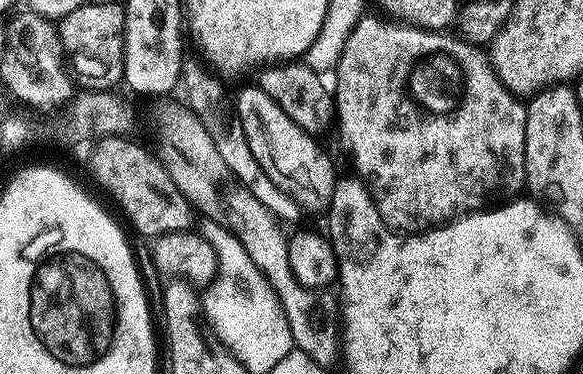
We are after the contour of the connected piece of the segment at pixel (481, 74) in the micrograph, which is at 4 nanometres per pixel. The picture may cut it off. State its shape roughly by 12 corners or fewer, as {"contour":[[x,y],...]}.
{"contour":[[362,16],[335,70],[397,231],[516,198],[527,105],[478,46]]}

